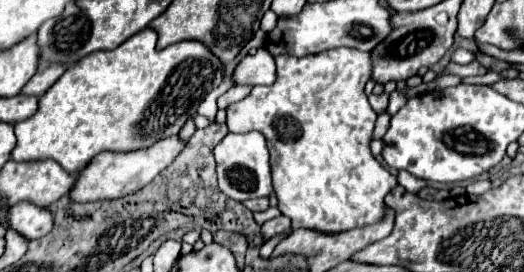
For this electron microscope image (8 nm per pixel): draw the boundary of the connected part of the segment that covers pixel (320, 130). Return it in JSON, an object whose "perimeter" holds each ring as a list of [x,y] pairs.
{"perimeter":[[[334,48],[324,54],[304,58],[278,54],[274,60],[278,68],[276,82],[272,86],[254,86],[244,100],[230,104],[226,108],[226,124],[230,132],[244,134],[256,130],[268,140],[272,186],[278,198],[278,210],[292,220],[294,230],[308,228],[324,234],[338,234],[380,222],[386,216],[384,196],[398,182],[396,176],[392,176],[370,152],[376,122],[376,112],[370,108],[364,94],[364,84],[372,74],[370,52]]]}

